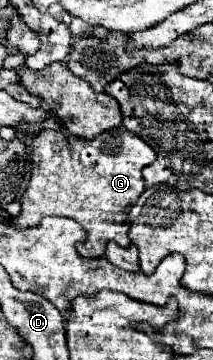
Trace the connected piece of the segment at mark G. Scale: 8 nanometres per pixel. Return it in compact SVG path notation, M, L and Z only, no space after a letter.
M39 131L31 139L31 179L21 199L23 211L16 226L34 227L47 216L68 217L87 231L81 255L103 255L107 241L127 247L127 209L145 191L141 169L153 161L155 151L129 131L107 131L95 139L65 137L61 131Z

